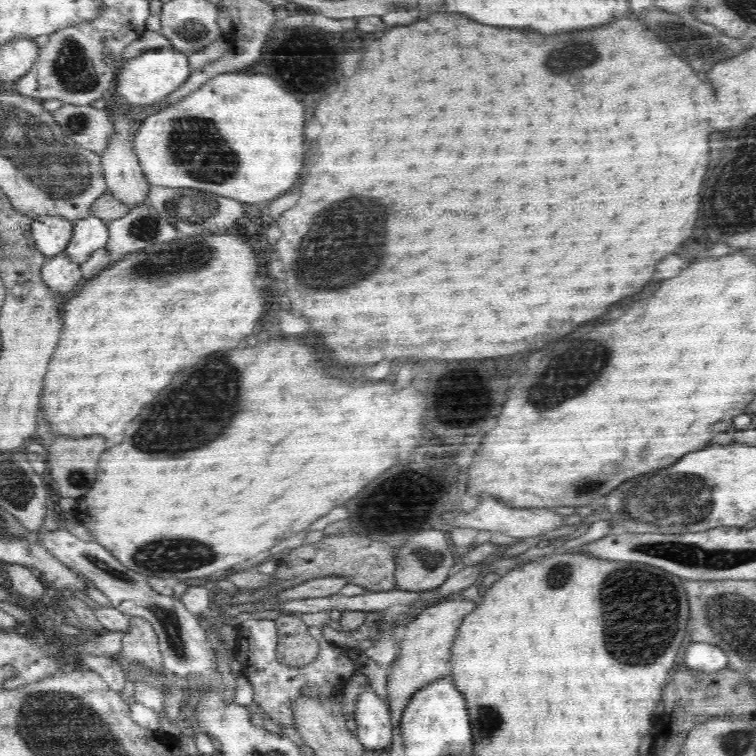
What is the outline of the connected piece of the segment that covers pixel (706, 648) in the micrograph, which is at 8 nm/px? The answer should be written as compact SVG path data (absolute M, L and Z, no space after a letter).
M692 642L680 661L682 665L704 673L716 672L728 664L727 655L712 643Z

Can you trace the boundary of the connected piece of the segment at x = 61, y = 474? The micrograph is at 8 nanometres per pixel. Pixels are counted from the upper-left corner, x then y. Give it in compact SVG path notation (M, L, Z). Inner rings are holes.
M58 436L47 448L46 478L54 494L61 497L77 499L85 495L92 488L96 480L97 466L100 455L108 448L102 436L84 436L82 438L68 438Z

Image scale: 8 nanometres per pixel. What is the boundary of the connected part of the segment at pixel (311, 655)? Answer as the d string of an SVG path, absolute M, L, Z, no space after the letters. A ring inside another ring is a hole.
M299 614L274 615L279 642L276 646L278 663L290 667L307 666L319 654L319 643L310 635Z

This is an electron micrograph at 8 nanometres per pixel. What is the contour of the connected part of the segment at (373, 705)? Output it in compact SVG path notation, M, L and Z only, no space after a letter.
M370 683L362 690L356 700L355 721L357 739L370 752L386 752L390 750L394 727L390 721L390 707L378 697L370 687Z

